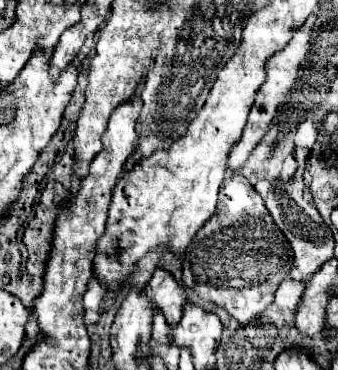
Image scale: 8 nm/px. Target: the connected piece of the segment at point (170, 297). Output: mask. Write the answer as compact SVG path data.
M160 268L152 274L146 288L146 296L150 298L154 308L166 316L166 322L170 324L170 332L172 332L182 316L184 288L166 270Z

